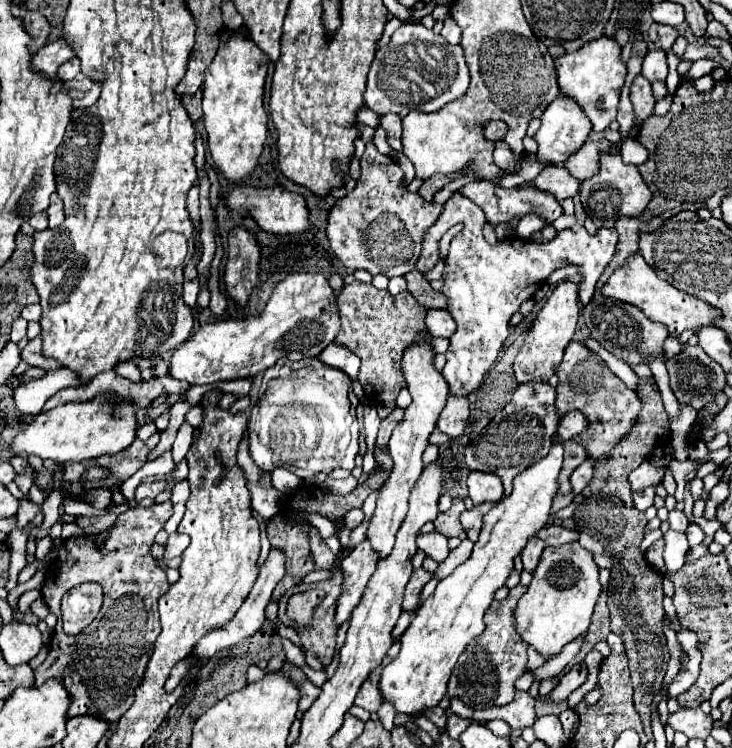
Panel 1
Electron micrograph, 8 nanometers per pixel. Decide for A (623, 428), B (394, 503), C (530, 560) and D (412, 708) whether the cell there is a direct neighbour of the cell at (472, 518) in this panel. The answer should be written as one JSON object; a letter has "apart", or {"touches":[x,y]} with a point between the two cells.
{"A":"apart","B":"apart","C":"apart","D":{"touches":[481,522]}}

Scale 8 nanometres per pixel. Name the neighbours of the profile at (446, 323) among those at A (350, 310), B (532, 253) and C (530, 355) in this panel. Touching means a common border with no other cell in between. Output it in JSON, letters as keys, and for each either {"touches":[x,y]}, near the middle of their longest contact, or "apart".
{"A":{"touches":[424,320]},"B":{"touches":[453,320]},"C":"apart"}

